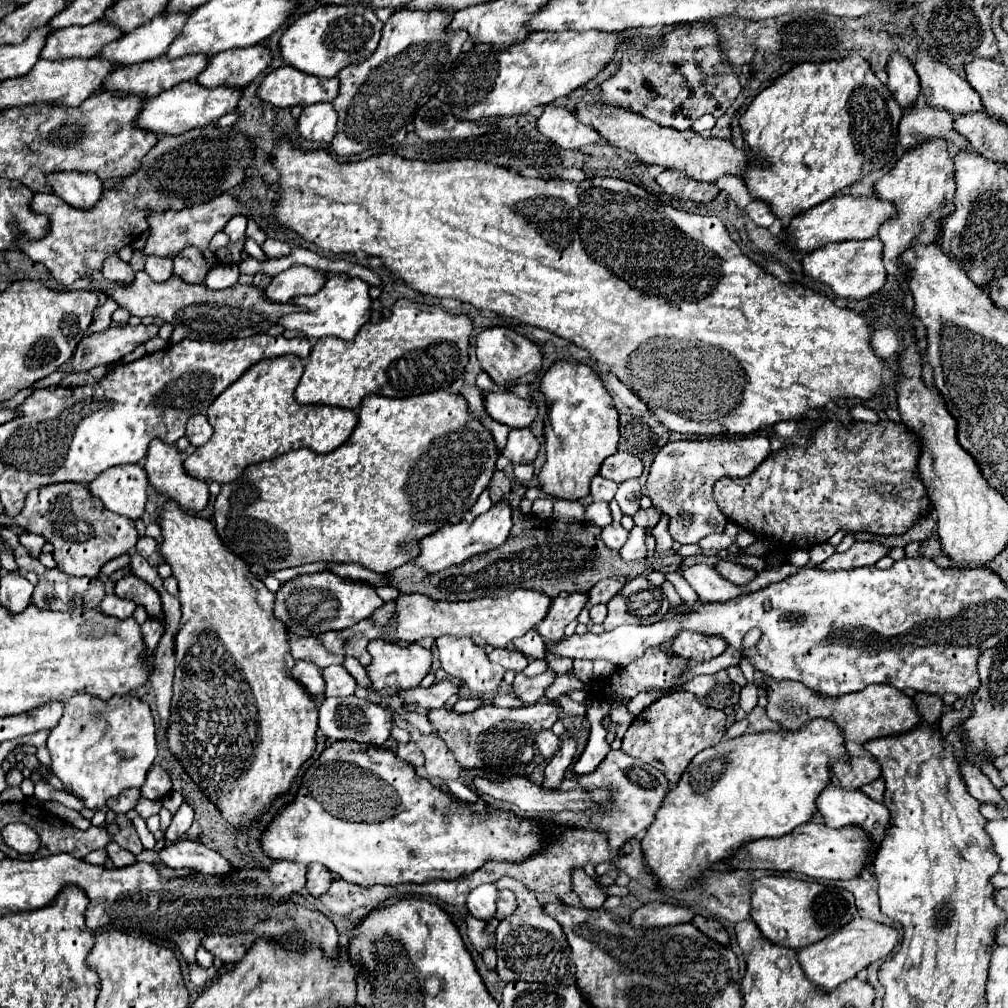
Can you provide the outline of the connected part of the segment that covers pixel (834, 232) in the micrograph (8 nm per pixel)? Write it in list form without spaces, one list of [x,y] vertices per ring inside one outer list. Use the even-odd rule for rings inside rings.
[[[875,194],[869,196],[833,196],[801,214],[797,214],[787,232],[789,232],[789,244],[801,252],[813,252],[817,248],[823,248],[829,242],[845,242],[845,240],[867,240],[873,238],[879,232],[879,226],[893,218],[897,210],[893,210],[893,202],[885,202],[877,198]]]

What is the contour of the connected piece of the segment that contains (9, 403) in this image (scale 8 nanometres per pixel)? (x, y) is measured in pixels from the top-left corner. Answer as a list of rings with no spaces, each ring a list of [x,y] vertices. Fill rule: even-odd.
[[[26,388],[17,393],[11,400],[7,400],[1,404],[2,409],[15,409],[24,400],[33,393],[32,388]]]

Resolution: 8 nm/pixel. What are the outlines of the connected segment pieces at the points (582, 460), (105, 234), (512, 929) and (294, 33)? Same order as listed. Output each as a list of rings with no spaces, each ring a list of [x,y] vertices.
[[[559,360],[541,380],[541,392],[549,400],[549,426],[545,426],[547,462],[539,472],[545,494],[561,500],[585,500],[591,478],[599,472],[603,460],[617,452],[619,416],[599,376],[585,364]]]
[[[207,124],[203,128],[193,128],[193,130],[187,130],[185,134],[177,134],[177,136],[163,134],[157,140],[157,144],[153,146],[153,150],[149,150],[149,154],[143,158],[139,170],[135,174],[123,178],[123,182],[103,188],[103,194],[101,194],[97,206],[93,206],[89,210],[77,210],[55,194],[35,194],[31,208],[37,214],[49,216],[49,222],[51,222],[49,234],[41,240],[27,240],[25,236],[17,234],[19,248],[31,260],[43,262],[49,268],[55,282],[59,282],[63,286],[69,286],[79,278],[93,278],[101,272],[105,258],[119,252],[123,246],[133,244],[149,228],[147,218],[151,212],[183,210],[185,206],[209,202],[209,200],[221,196],[223,192],[233,190],[235,186],[239,186],[245,180],[245,170],[251,166],[253,156],[255,156],[253,142],[249,142],[249,138],[245,138],[245,134],[237,134],[237,130],[233,130],[233,128],[219,128],[215,124]]]
[[[501,878],[495,882],[497,890],[513,890],[517,896],[519,908],[497,926],[497,974],[503,982],[523,980],[523,982],[545,982],[555,986],[571,986],[575,984],[575,966],[571,958],[571,948],[565,940],[565,934],[557,920],[549,918],[539,902],[535,900],[535,894],[523,886],[521,882],[513,878]]]
[[[325,6],[299,16],[287,32],[281,36],[281,56],[283,60],[307,74],[319,78],[335,78],[345,66],[357,64],[369,58],[381,38],[383,24],[375,16],[375,12],[367,6]]]

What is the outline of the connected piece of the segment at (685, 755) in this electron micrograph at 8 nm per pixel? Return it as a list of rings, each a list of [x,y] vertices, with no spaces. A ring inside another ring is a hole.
[[[679,690],[653,702],[633,720],[633,724],[623,736],[623,752],[641,758],[643,762],[661,770],[669,784],[675,786],[683,770],[689,766],[691,758],[723,738],[725,722],[725,712],[709,708],[693,694]]]

